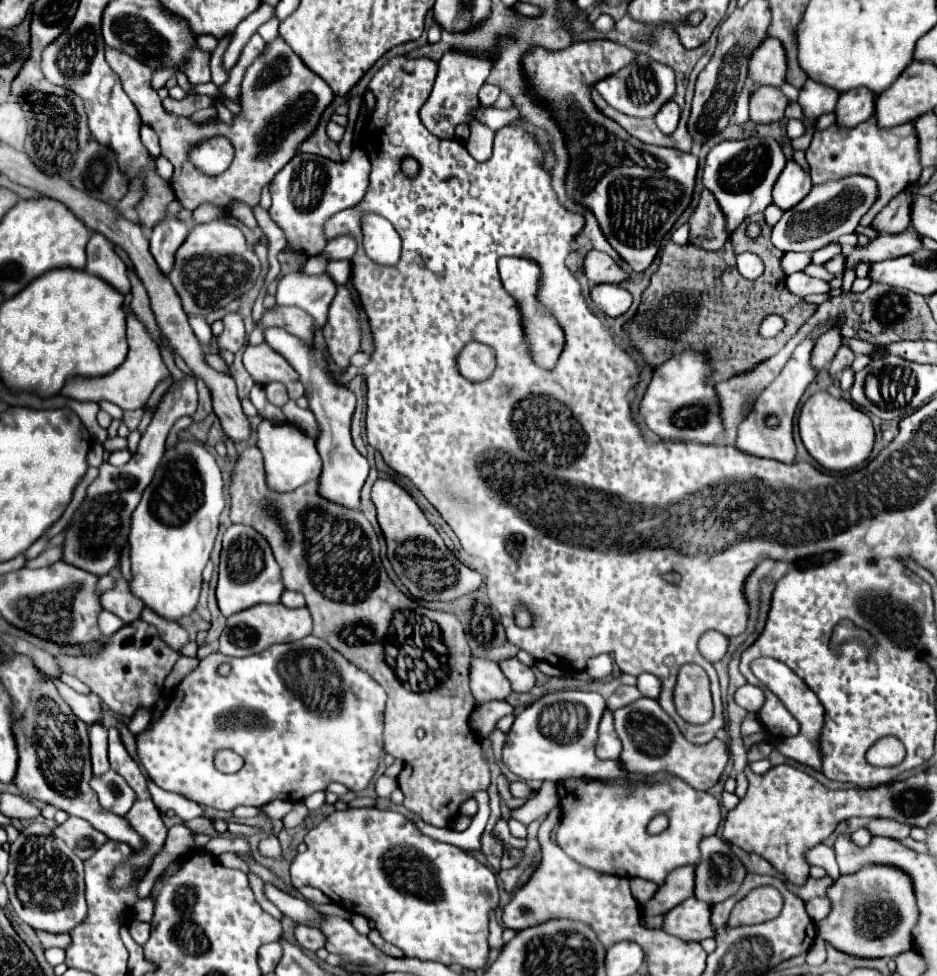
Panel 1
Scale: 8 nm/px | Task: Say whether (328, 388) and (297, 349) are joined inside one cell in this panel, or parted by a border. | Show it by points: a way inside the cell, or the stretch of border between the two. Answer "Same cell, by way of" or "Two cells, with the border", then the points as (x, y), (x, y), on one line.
Same cell, by way of (306, 375)

